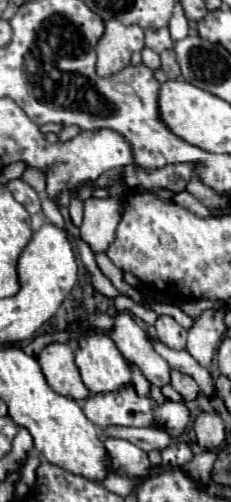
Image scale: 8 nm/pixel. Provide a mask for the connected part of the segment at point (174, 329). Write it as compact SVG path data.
M160 315L160 317L156 319L154 327L156 327L158 339L160 339L164 345L168 345L168 347L172 347L172 349L184 349L184 347L186 347L186 329L180 327L172 317Z

